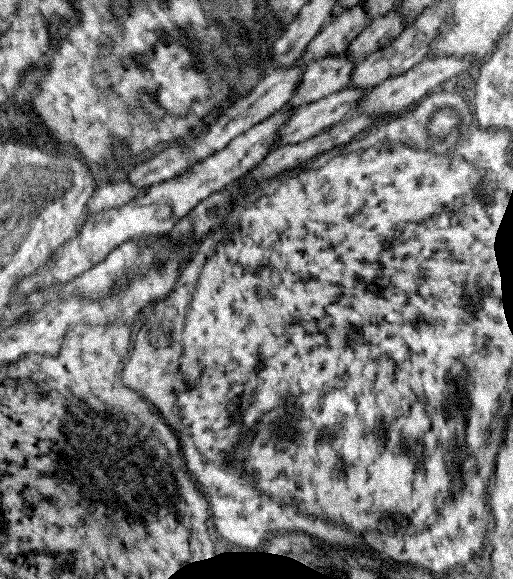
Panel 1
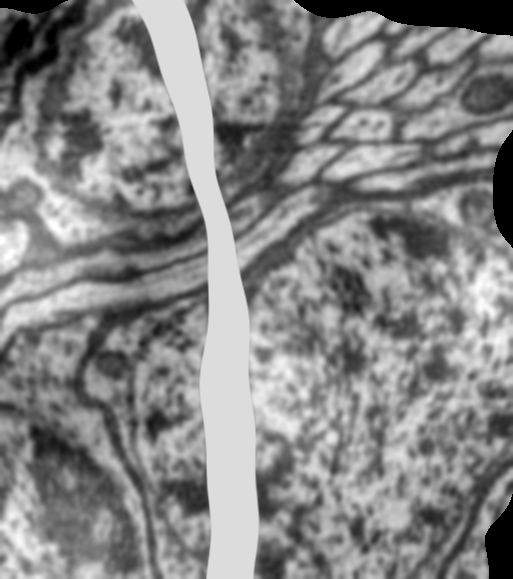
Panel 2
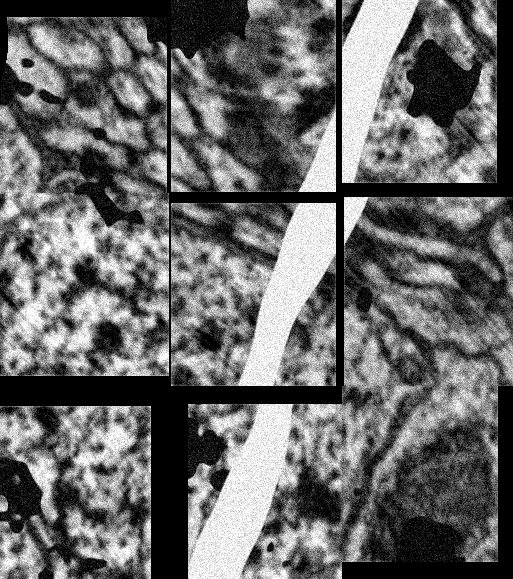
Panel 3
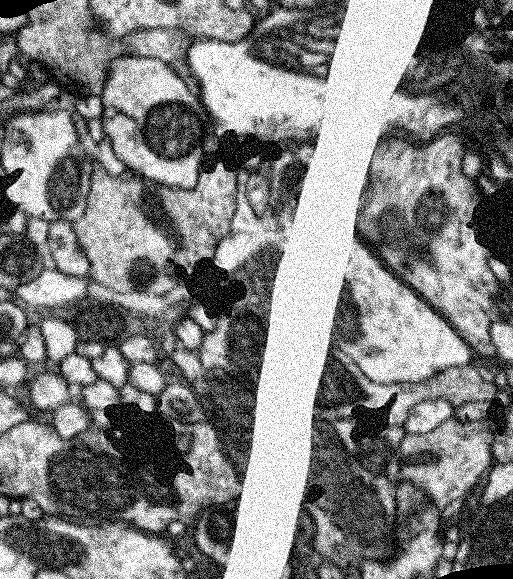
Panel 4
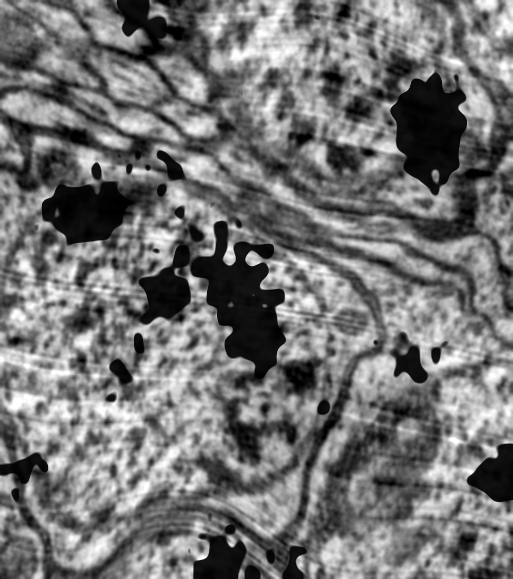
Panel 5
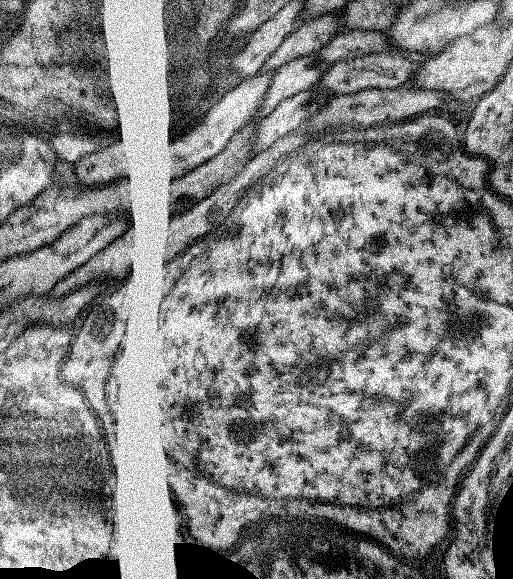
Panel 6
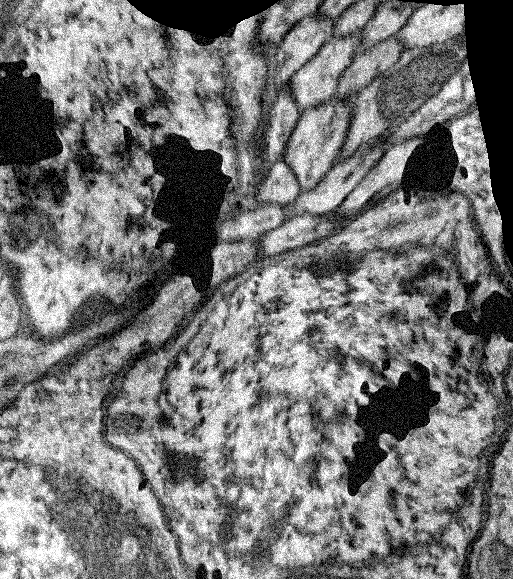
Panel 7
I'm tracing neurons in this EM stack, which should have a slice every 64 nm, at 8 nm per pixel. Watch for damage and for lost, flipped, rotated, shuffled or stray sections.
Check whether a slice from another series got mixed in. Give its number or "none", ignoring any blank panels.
4

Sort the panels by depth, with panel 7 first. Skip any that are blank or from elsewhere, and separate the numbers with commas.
7, 5, 2, 3, 1, 6

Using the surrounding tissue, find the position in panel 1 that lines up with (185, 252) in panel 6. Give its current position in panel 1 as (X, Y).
(197, 251)

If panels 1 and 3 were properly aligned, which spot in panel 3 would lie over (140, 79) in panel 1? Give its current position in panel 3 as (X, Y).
(410, 122)

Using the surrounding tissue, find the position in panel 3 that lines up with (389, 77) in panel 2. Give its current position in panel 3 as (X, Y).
(143, 61)

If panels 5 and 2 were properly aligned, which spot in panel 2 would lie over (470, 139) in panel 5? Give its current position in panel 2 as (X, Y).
(15, 188)

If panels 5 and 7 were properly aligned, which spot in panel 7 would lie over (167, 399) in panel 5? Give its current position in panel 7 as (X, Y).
(293, 442)

